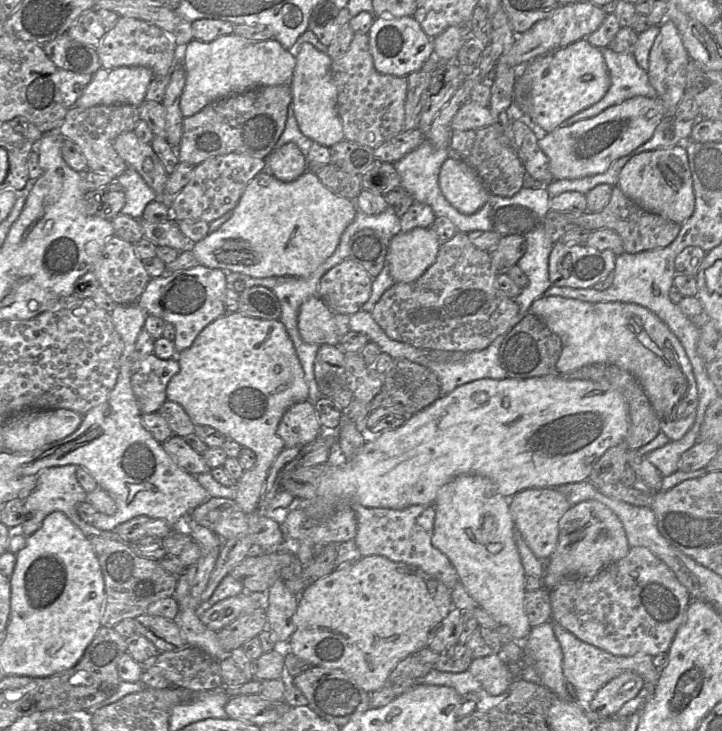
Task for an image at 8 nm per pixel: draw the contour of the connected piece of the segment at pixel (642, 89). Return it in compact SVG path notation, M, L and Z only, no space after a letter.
M608 46L599 49L610 76L611 84L608 91L597 103L564 120L559 127L566 127L579 120L596 116L608 107L636 96L658 97L649 82L647 72L637 64L634 54L616 53Z

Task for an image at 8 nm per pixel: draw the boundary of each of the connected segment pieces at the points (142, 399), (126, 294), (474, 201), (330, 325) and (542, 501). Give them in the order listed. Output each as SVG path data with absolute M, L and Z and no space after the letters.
M151 353L133 362L131 385L143 414L156 413L167 400L167 386L180 370L176 358L163 360Z
M116 235L106 241L92 271L100 287L118 305L136 303L151 279L133 244Z
M448 156L439 173L439 187L447 201L460 213L477 212L489 192L477 173L458 157Z
M319 296L308 298L300 307L298 329L301 338L308 344L338 346L340 338L334 314Z
M531 488L509 498L509 508L515 524L533 554L547 561L554 552L559 536L559 521L572 505L557 488Z

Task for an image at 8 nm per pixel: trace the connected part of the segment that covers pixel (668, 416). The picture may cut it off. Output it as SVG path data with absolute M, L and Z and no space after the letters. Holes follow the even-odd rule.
M542 296L535 299L532 302L528 312L530 312L531 314L539 318L541 321L543 321L543 323L549 328L549 330L555 333L560 338L562 344L562 351L556 363L556 368L560 373L571 372L577 368L593 363L609 363L609 364L617 365L620 368L629 371L637 378L658 417L661 432L664 433L670 441L680 440L691 428L691 426L695 421L695 416L696 416L696 408L698 405L698 391L697 391L697 386L692 372L690 361L683 347L681 346L680 342L675 337L675 335L670 331L667 325L663 323L652 312L637 304L622 303L622 302L589 303L589 302L584 302L580 300L570 299L570 298L563 298L559 296ZM641 331L645 331L648 337L650 338L650 340L652 341L652 349L646 348L638 340L638 336L639 334L641 334L640 333Z

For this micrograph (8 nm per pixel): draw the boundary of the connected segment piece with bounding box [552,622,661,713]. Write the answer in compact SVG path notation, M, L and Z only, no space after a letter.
M552 622L552 624L554 634L563 652L562 667L564 677L566 681L574 686L576 701L586 713L592 713L590 705L597 691L623 672L635 672L643 678L646 686L656 686L661 669L654 666L654 656L644 653L638 653L634 656L613 655L601 648L580 640L560 624L556 622Z

